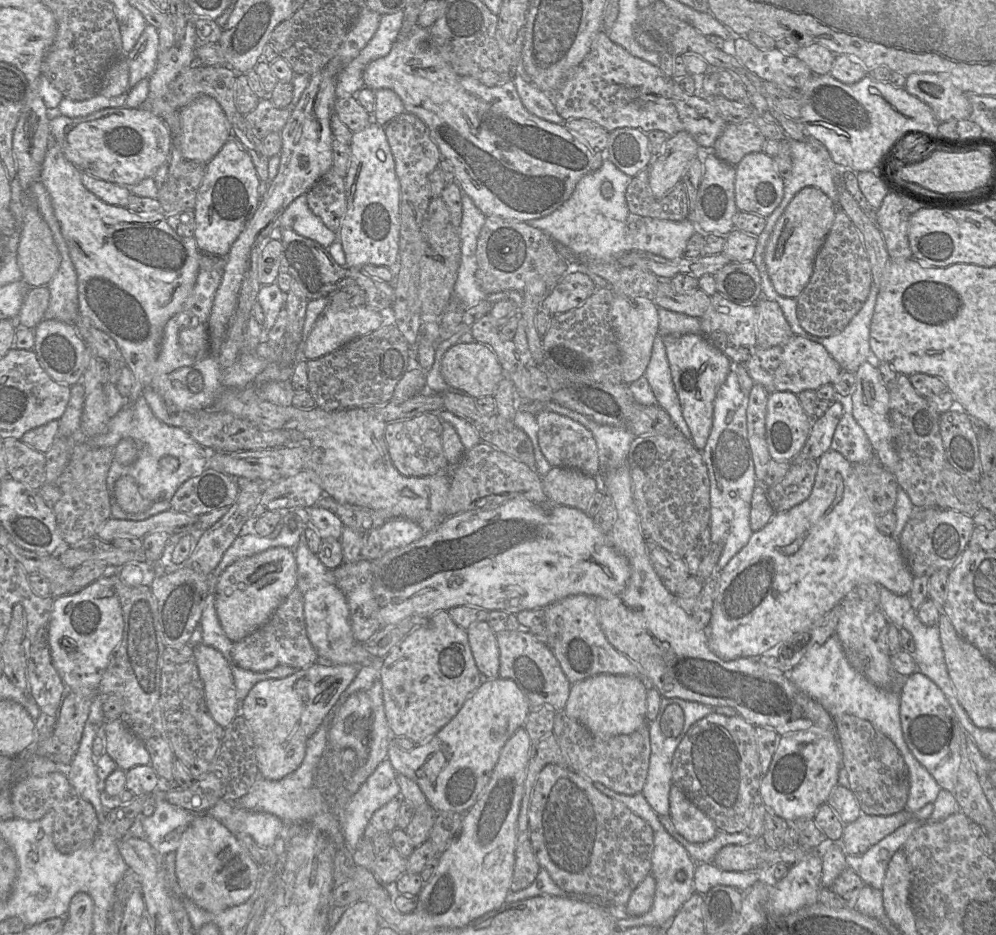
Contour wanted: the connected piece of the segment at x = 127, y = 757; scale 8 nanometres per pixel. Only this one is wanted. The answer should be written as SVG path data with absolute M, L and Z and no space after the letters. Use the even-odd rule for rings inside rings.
M118 718L105 722L105 752L117 767L127 771L138 765L150 765L150 754L143 742Z

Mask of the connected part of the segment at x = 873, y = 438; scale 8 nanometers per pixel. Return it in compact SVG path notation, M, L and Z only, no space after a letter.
M869 362L860 365L855 373L855 380L855 388L852 394L852 414L869 438L877 460L884 468L894 473L899 457L895 449L890 421L890 390L882 382L878 368Z

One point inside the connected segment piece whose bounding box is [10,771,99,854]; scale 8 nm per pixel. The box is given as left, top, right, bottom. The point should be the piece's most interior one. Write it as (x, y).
(76, 824)

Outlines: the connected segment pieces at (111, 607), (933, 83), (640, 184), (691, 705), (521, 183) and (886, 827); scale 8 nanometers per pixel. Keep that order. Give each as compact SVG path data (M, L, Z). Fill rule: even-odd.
M112 574L103 575L77 593L54 599L49 621L52 664L67 690L95 694L124 630L123 612Z
M913 73L906 77L904 88L929 105L940 123L951 119L969 119L972 112L968 95L947 77Z
M650 163L631 179L625 194L629 212L633 215L655 218L659 220L674 222L686 220L688 218L688 194L683 181L677 183L675 187L664 197L657 199L653 196L649 185L651 168L652 166Z
M662 697L657 717L650 722L650 759L645 784L641 794L645 797L657 815L669 816L669 793L672 786L672 760L674 752L689 728L708 714L718 713L728 717L738 714L737 710L729 706L710 706L680 698Z
M414 25L407 34L399 33L398 39L388 55L370 62L364 72L363 80L366 88L374 91L391 89L402 99L405 110L417 115L428 126L430 136L439 147L443 158L449 160L456 174L456 179L463 193L466 193L486 217L498 216L516 221L530 221L543 218L557 210L572 195L578 182L587 174L598 170L605 157L605 153L592 150L584 141L566 128L565 125L555 124L541 119L530 113L523 105L513 80L500 86L489 87L475 78L457 74L451 65L440 55L433 42L430 30Z
M929 803L914 813L907 810L888 816L861 813L858 819L844 827L842 836L844 850L848 855L862 855L906 822L912 819L927 821L933 808L933 804Z

